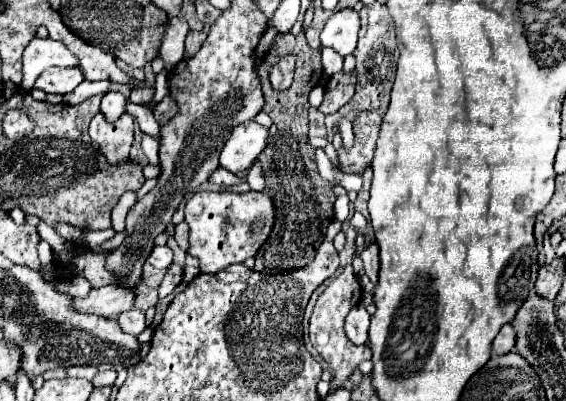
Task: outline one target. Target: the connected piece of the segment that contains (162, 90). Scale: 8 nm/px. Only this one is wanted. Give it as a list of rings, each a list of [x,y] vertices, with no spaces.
[[[164,70],[156,76],[155,94],[151,99],[151,101],[149,101],[145,105],[148,106],[151,102],[158,104],[169,93],[170,93],[170,88],[168,83],[168,72]]]

